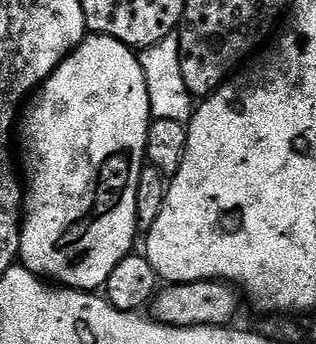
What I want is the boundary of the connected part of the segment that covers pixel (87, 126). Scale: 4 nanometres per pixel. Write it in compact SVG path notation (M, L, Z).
M91 33L70 55L63 58L59 68L43 82L38 95L39 100L36 101L31 115L25 116L24 119L22 116L21 127L23 123L23 132L20 135L18 132L17 135L19 151L23 154L21 171L24 176L27 174L31 178L31 188L29 186L26 188L21 208L18 262L44 280L54 281L67 289L95 293L106 284L109 273L113 273L113 269L117 269L117 265L121 265L123 258L132 254L134 247L131 246L135 243L135 235L137 236L137 181L141 177L145 166L147 131L151 128L152 120L149 89L145 85L145 73L139 64L138 54L132 48L126 47L124 43L108 35Z

